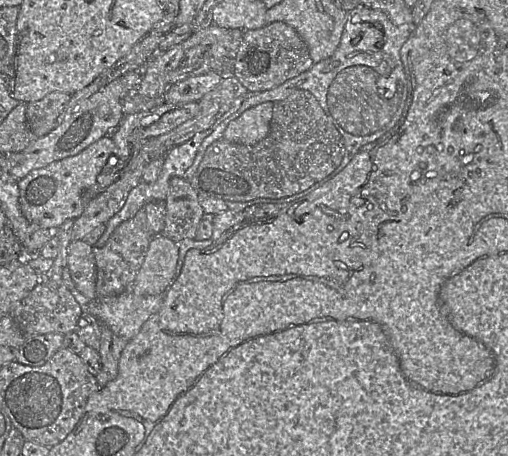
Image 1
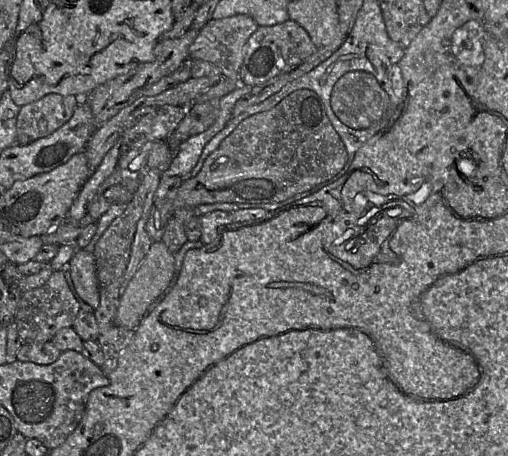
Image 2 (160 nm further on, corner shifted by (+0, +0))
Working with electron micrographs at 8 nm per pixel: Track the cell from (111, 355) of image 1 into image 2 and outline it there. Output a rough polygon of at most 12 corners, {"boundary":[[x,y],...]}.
{"boundary":[[146,169],[126,210],[94,247],[93,314],[108,376],[133,339],[115,324],[154,242],[146,223],[162,177]]}

